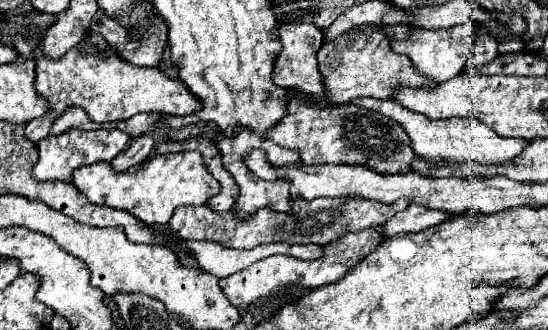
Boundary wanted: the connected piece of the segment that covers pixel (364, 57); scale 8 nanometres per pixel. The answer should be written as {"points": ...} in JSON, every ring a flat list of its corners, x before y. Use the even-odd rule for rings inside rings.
{"points":[[368,27,352,29,338,39,324,43,318,53,318,67,324,75,324,85,328,89,328,99,332,103,348,103,356,97,374,97,374,99,390,99,396,89,412,87,412,89,434,89,436,81,426,79,416,73,412,61,406,55,398,55,388,49,388,39,382,31]]}

